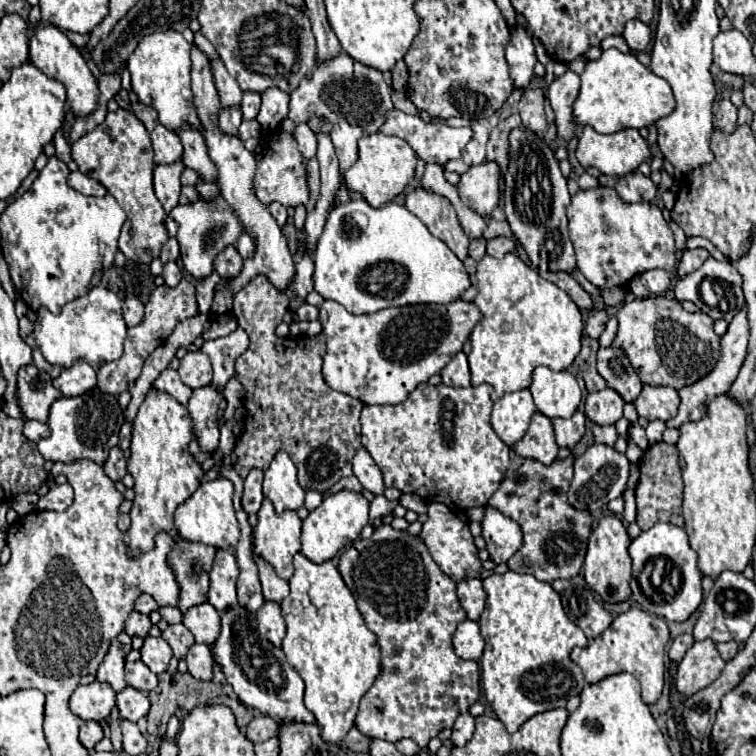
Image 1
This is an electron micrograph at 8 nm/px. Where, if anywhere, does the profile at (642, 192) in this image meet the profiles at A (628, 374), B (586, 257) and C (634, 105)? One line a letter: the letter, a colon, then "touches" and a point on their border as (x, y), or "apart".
A: apart
B: touches (630, 202)
C: apart

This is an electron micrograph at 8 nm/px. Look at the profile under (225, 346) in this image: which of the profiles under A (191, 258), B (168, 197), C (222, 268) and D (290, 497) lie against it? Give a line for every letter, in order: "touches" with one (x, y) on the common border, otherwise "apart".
A: apart
B: apart
C: apart
D: apart

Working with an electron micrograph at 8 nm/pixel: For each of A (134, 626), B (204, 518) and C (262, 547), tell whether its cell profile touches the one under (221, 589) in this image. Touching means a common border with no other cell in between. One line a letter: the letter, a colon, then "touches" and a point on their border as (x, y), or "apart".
A: apart
B: touches (226, 549)
C: apart

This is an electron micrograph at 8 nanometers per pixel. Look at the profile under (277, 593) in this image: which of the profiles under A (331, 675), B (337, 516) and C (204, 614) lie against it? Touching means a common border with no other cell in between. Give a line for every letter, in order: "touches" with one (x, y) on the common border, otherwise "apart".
A: touches (289, 591)
B: apart
C: apart

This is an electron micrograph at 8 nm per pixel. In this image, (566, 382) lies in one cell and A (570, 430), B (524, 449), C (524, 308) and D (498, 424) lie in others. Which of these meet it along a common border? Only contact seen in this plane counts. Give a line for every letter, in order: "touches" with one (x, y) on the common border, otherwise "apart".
A: touches (565, 418)
B: touches (544, 414)
C: touches (546, 367)
D: touches (533, 399)

